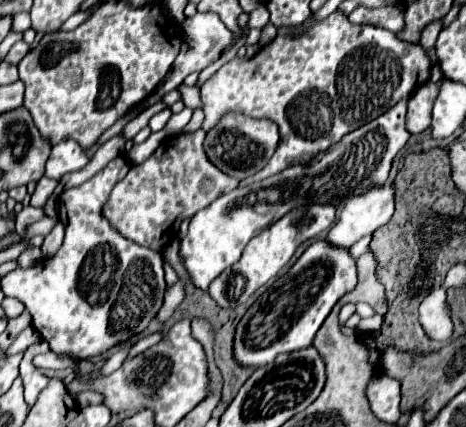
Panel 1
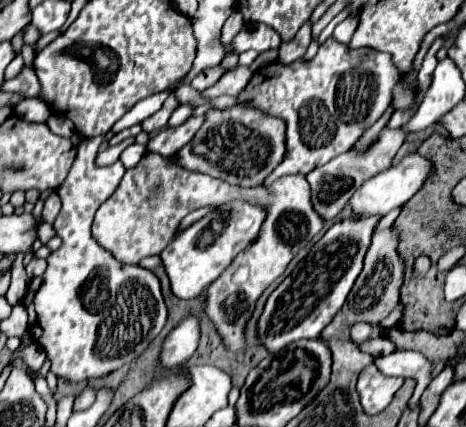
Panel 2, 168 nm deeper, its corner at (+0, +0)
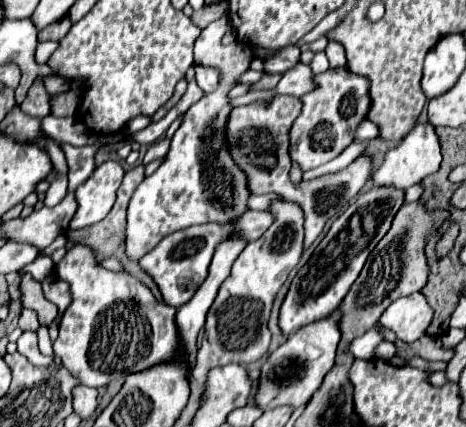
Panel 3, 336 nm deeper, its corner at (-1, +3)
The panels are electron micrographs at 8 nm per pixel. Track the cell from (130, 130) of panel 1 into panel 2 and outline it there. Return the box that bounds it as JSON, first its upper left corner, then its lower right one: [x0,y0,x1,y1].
[142,94,178,132]

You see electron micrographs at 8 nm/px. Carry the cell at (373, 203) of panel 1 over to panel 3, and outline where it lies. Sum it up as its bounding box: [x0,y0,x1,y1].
[373,123,441,191]

